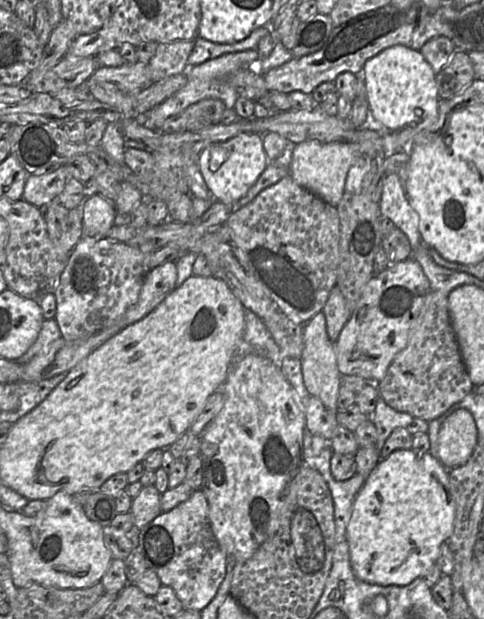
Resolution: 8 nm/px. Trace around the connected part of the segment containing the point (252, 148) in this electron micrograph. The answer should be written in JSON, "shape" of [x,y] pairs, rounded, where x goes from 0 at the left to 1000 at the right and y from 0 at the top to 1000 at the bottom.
{"shape":[[[514,215],[421,237],[409,254],[409,270],[442,323],[481,331],[508,315],[556,260],[543,237],[543,218]]]}

